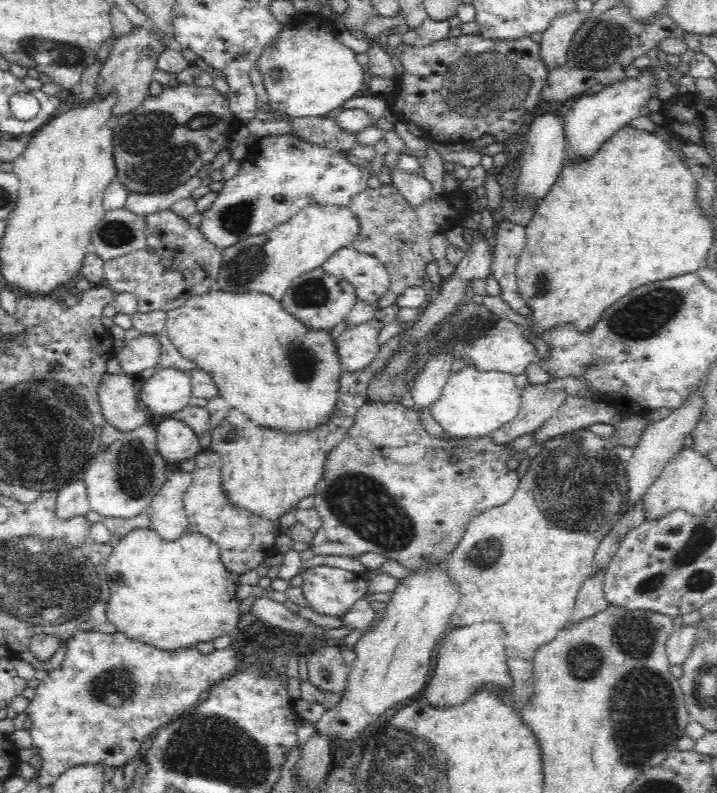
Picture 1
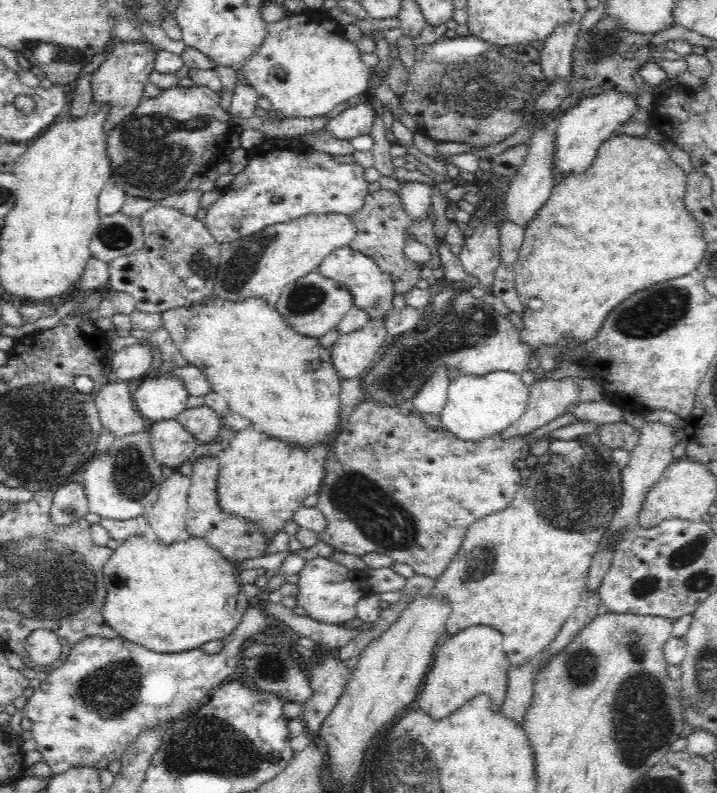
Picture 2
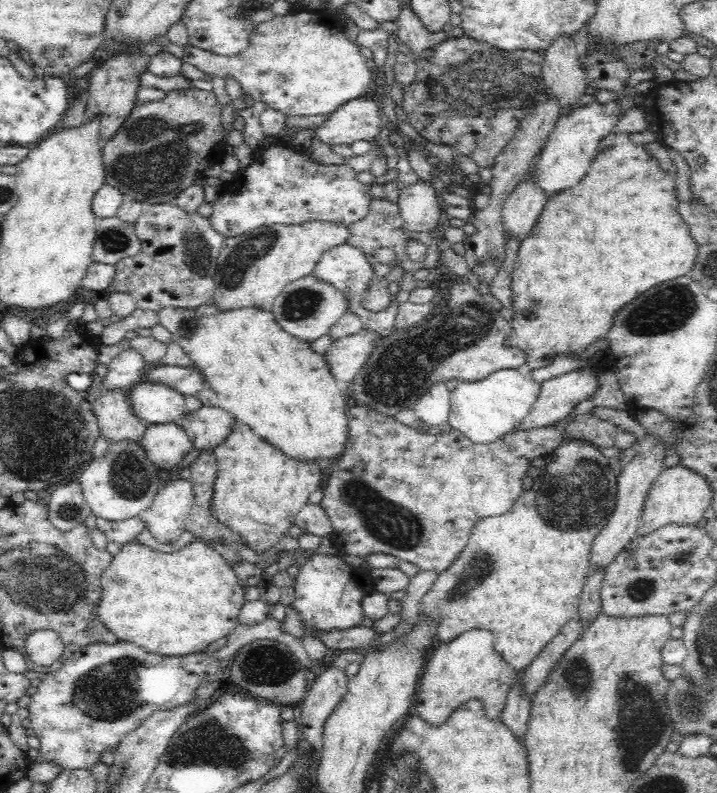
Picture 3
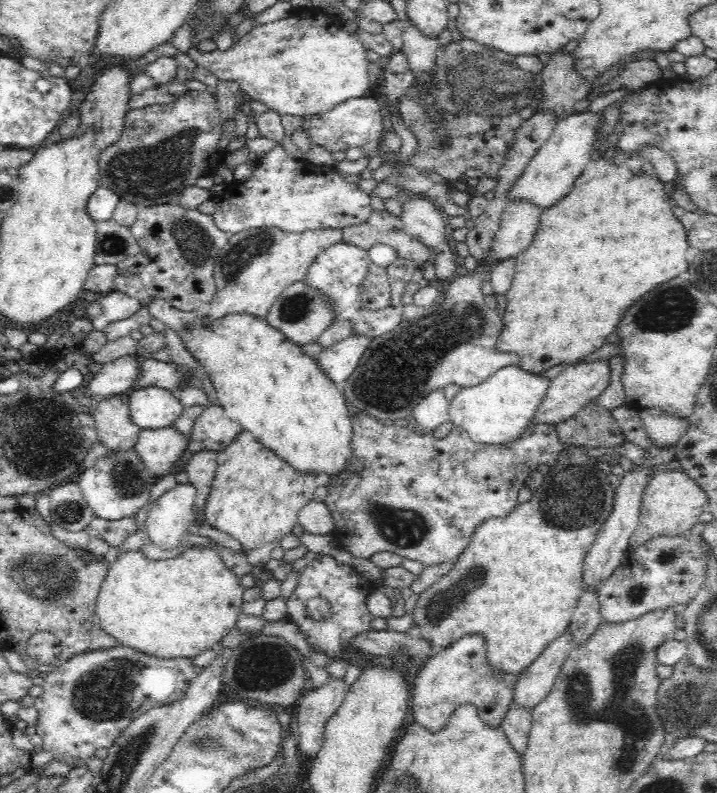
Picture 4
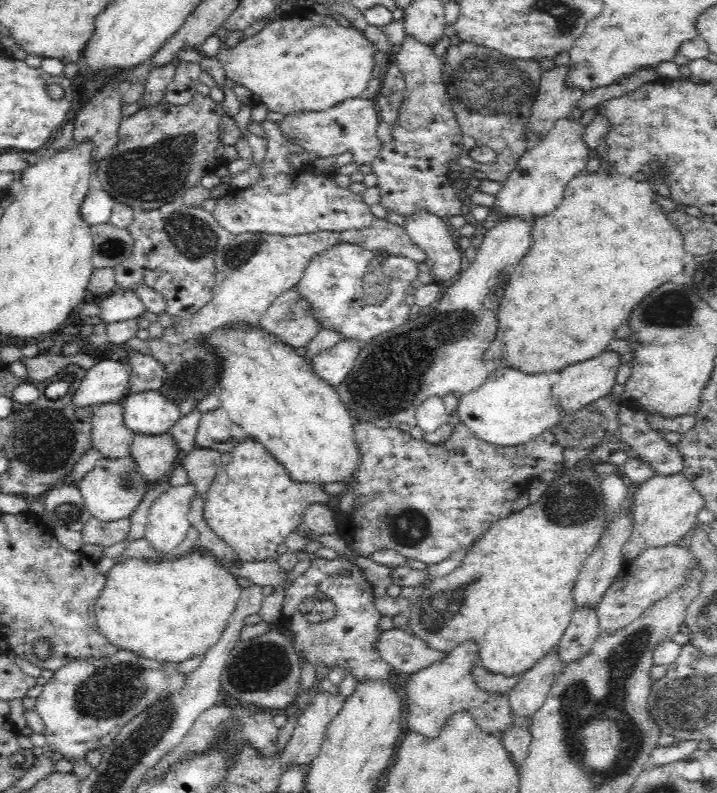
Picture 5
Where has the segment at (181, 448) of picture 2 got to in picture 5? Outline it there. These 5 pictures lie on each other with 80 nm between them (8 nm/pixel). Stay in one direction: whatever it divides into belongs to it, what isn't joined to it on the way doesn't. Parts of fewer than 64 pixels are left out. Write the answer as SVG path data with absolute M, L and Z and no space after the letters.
M170 432L162 435L136 435L129 455L138 465L144 481L148 482L170 476L182 456Z

